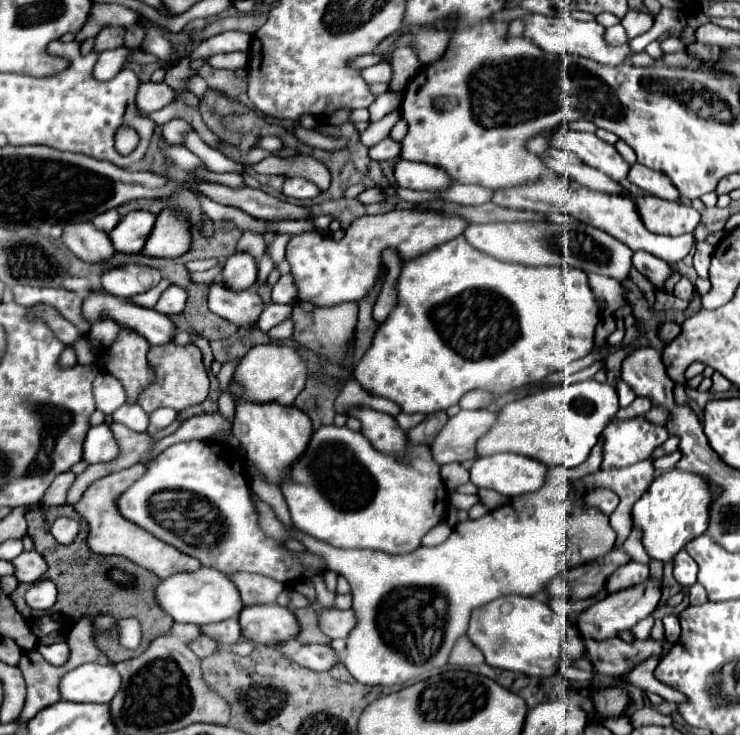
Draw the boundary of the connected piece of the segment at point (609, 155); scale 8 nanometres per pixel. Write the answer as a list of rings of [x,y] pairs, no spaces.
[[[561,128],[553,138],[551,146],[563,148],[571,154],[575,154],[579,160],[583,160],[591,168],[599,168],[607,176],[613,176],[613,180],[625,180],[629,174],[629,164],[621,158],[621,154],[615,150],[615,146],[603,142],[595,134],[587,132],[573,132],[569,128]]]

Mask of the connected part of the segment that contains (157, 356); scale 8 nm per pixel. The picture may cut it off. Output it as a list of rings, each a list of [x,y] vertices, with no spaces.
[[[169,344],[169,346],[153,346],[149,356],[149,364],[153,366],[157,378],[155,382],[141,392],[139,396],[139,406],[151,414],[157,408],[175,408],[177,412],[183,412],[189,406],[201,404],[207,394],[209,394],[209,378],[207,372],[203,368],[203,356],[201,350],[197,346],[177,346],[177,344]]]

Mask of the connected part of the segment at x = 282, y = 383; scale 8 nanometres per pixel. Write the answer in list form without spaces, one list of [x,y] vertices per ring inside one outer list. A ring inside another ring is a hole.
[[[263,344],[253,346],[237,364],[233,372],[233,384],[229,384],[229,394],[235,402],[277,402],[281,406],[291,406],[295,396],[303,390],[307,380],[307,368],[295,348],[277,346],[277,344]]]

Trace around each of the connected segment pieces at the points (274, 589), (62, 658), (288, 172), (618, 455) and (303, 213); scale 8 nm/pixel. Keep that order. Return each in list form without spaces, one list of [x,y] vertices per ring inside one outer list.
[[[249,572],[229,574],[229,580],[235,584],[245,604],[271,604],[285,588],[285,584],[273,578],[267,578],[261,574],[249,574]]]
[[[66,641],[58,642],[49,646],[39,644],[37,650],[42,656],[55,666],[63,665],[70,654],[70,650]]]
[[[293,156],[293,158],[265,158],[259,164],[253,164],[259,174],[283,174],[283,176],[301,176],[317,184],[321,190],[327,190],[331,184],[329,168],[313,156]]]
[[[633,418],[625,422],[607,424],[605,432],[605,460],[603,470],[623,468],[651,458],[653,450],[661,446],[669,434],[663,426],[649,424],[645,418]]]
[[[211,182],[195,184],[195,188],[199,188],[203,194],[207,194],[211,200],[225,204],[225,206],[241,208],[243,212],[247,212],[259,220],[305,220],[311,216],[309,208],[283,202],[267,192],[253,190],[253,188],[233,190],[223,184],[211,184]]]

